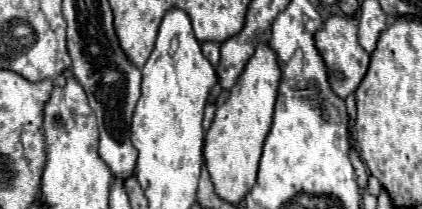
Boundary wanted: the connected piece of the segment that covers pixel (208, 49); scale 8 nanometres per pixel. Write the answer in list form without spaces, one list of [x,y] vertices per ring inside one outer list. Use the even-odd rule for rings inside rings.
[[[202,42],[202,54],[210,60],[212,66],[218,66],[220,62],[220,44],[218,42]]]

